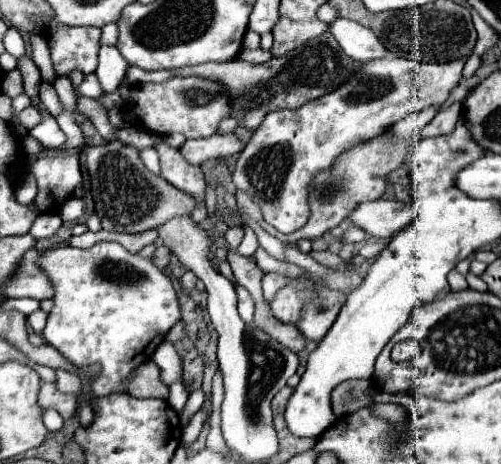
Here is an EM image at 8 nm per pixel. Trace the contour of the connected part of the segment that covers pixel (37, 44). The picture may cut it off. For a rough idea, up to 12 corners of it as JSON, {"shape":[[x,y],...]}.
{"shape":[[40,31],[29,38],[32,59],[42,81],[52,83],[56,75],[47,40]]}

